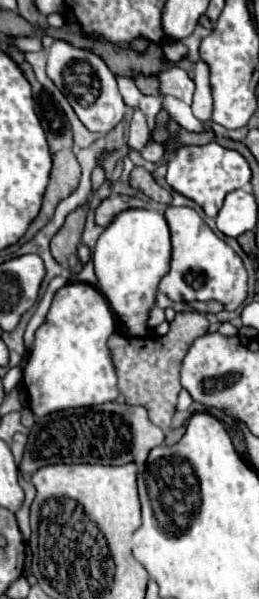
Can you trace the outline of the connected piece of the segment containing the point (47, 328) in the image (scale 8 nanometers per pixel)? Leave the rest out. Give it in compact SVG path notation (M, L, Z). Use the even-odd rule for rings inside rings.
M69 283L55 293L47 319L35 333L33 351L23 369L31 411L37 417L73 407L101 405L119 397L117 375L107 349L107 339L113 331L115 317L105 297L93 285Z

